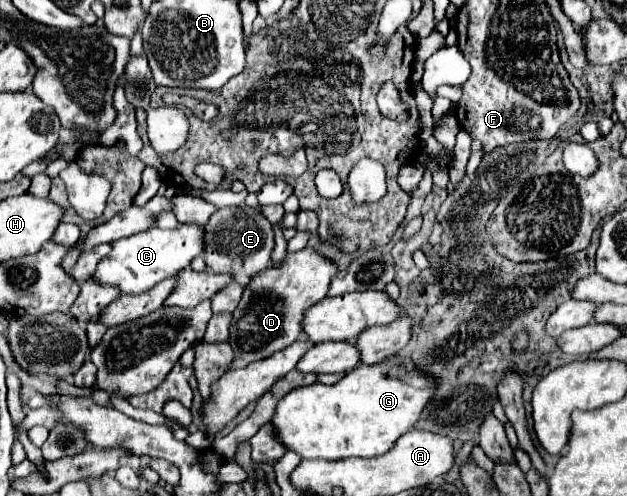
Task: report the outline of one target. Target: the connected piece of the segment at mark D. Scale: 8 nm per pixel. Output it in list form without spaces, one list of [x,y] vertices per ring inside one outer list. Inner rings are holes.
[[[303,248],[295,254],[287,252],[279,266],[269,266],[251,276],[251,282],[245,286],[243,298],[237,304],[229,326],[229,344],[235,352],[231,368],[243,368],[249,362],[263,360],[299,340],[303,332],[303,314],[307,308],[325,298],[329,282],[335,274],[337,264],[333,260],[321,256],[313,248]]]

